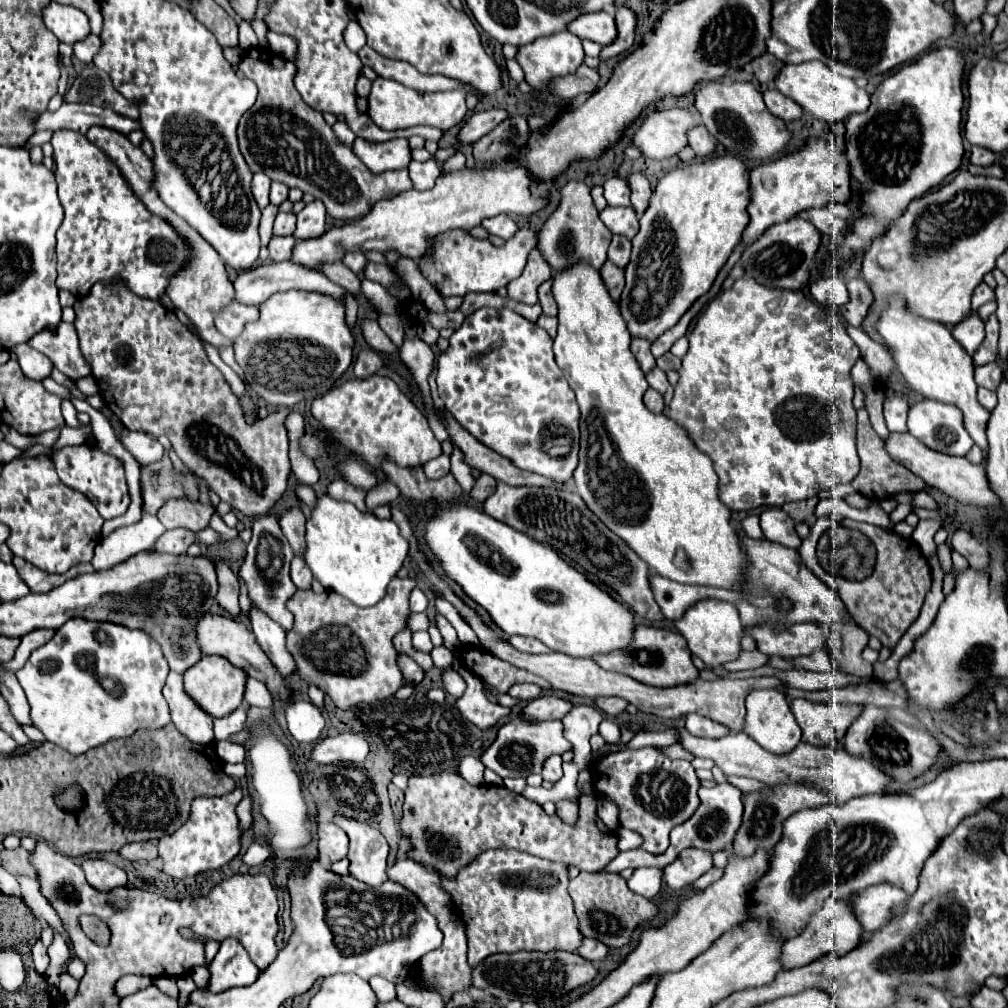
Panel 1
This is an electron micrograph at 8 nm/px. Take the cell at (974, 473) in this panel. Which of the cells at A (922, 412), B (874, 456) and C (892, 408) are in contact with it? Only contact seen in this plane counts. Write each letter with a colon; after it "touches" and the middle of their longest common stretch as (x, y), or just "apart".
A: touches (932, 448)
B: touches (903, 465)
C: touches (897, 432)

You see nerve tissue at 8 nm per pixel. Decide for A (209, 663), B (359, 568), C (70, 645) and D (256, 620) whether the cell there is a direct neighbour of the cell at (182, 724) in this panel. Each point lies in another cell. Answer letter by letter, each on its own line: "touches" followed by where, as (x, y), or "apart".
A: touches (194, 700)
B: apart
C: touches (165, 697)
D: apart

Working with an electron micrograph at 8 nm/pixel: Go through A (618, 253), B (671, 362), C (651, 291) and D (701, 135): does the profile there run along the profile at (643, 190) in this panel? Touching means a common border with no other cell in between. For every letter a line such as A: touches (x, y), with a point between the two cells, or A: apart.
A: apart
B: apart
C: touches (648, 204)
D: apart

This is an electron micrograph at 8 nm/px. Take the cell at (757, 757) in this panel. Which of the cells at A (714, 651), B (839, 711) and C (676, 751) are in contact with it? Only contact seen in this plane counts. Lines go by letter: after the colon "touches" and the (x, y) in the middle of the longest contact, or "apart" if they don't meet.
A: apart
B: touches (820, 746)
C: touches (687, 749)

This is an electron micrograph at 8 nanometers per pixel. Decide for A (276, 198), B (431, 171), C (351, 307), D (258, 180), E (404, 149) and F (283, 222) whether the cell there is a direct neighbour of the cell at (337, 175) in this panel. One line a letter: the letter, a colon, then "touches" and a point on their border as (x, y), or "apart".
A: touches (280, 182)
B: touches (409, 177)
C: apart
D: touches (265, 174)
E: touches (369, 169)
F: apart

